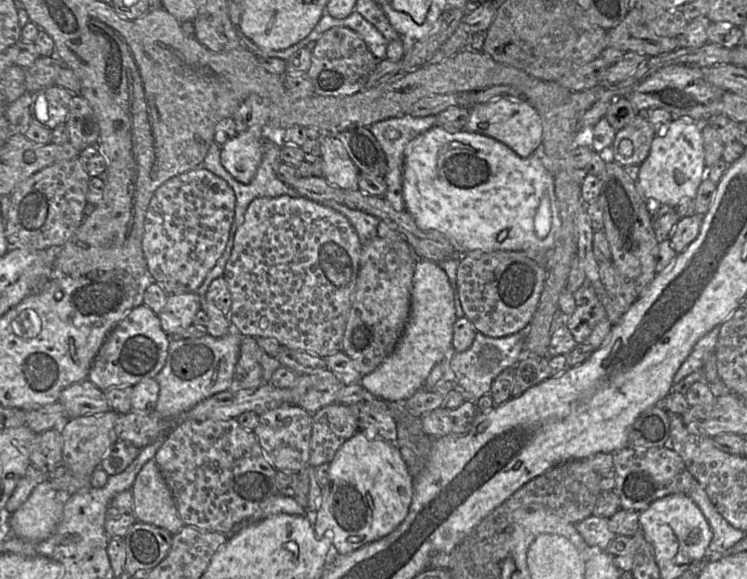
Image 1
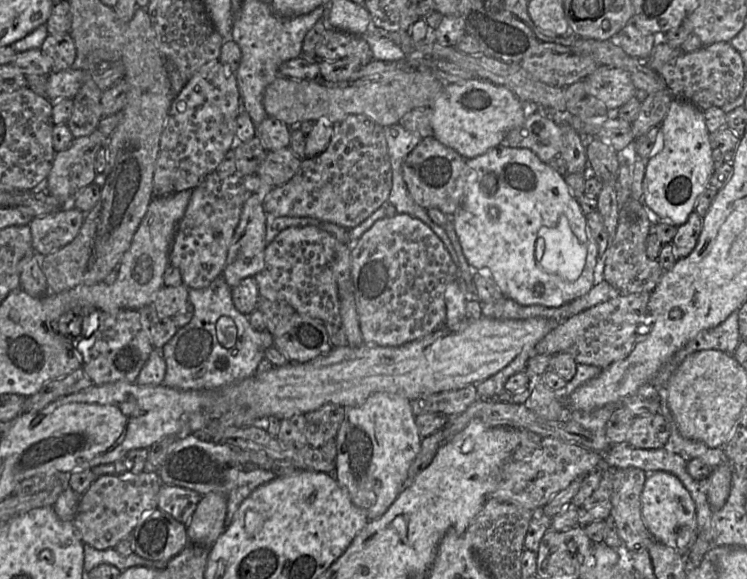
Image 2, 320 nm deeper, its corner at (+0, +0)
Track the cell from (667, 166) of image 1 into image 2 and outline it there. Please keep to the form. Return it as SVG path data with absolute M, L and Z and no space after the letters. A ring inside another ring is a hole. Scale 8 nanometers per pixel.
M672 99L659 129L659 148L646 161L641 202L677 227L687 221L696 199L709 186L714 171L709 134L703 110L687 100Z

